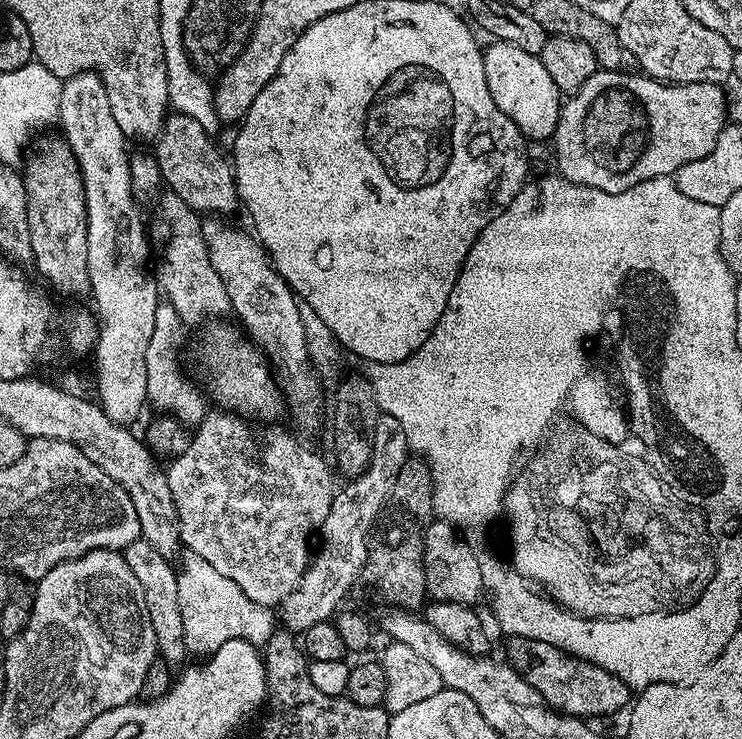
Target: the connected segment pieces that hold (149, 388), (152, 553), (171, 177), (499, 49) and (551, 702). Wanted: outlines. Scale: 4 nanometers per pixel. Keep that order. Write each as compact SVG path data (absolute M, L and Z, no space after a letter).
M162 302L154 310L154 334L150 334L150 346L146 346L146 394L148 404L156 407L160 414L175 416L185 426L198 426L210 411L204 396L187 380L180 369L180 355L184 352L184 332L186 326L178 318L178 310L167 302Z
M143 538L130 542L130 546L122 549L122 555L126 566L130 566L134 578L138 578L142 585L142 594L146 598L146 614L150 614L150 626L154 626L159 659L166 661L170 666L180 663L183 665L186 649L182 634L182 606L178 598L178 572L173 561L158 554L158 550L154 550L154 546L150 546L150 542Z
M172 114L165 120L164 130L155 141L154 155L161 181L176 192L186 206L201 214L224 214L220 212L232 212L238 208L236 178L232 174L231 163L220 157L212 140L215 140L213 133L202 130L194 118Z
M493 41L483 49L483 69L491 97L500 110L518 126L527 139L551 139L560 117L562 94L554 85L539 57L526 53L512 43Z
M508 636L506 642L507 663L522 679L530 682L538 694L542 694L544 703L555 712L581 718L612 716L615 712L623 713L633 699L633 689L628 688L618 674L610 674L610 670L602 670L602 666L594 666L594 662L577 660L569 652L558 650L558 646L550 646L550 642L538 642L534 638L521 636Z

